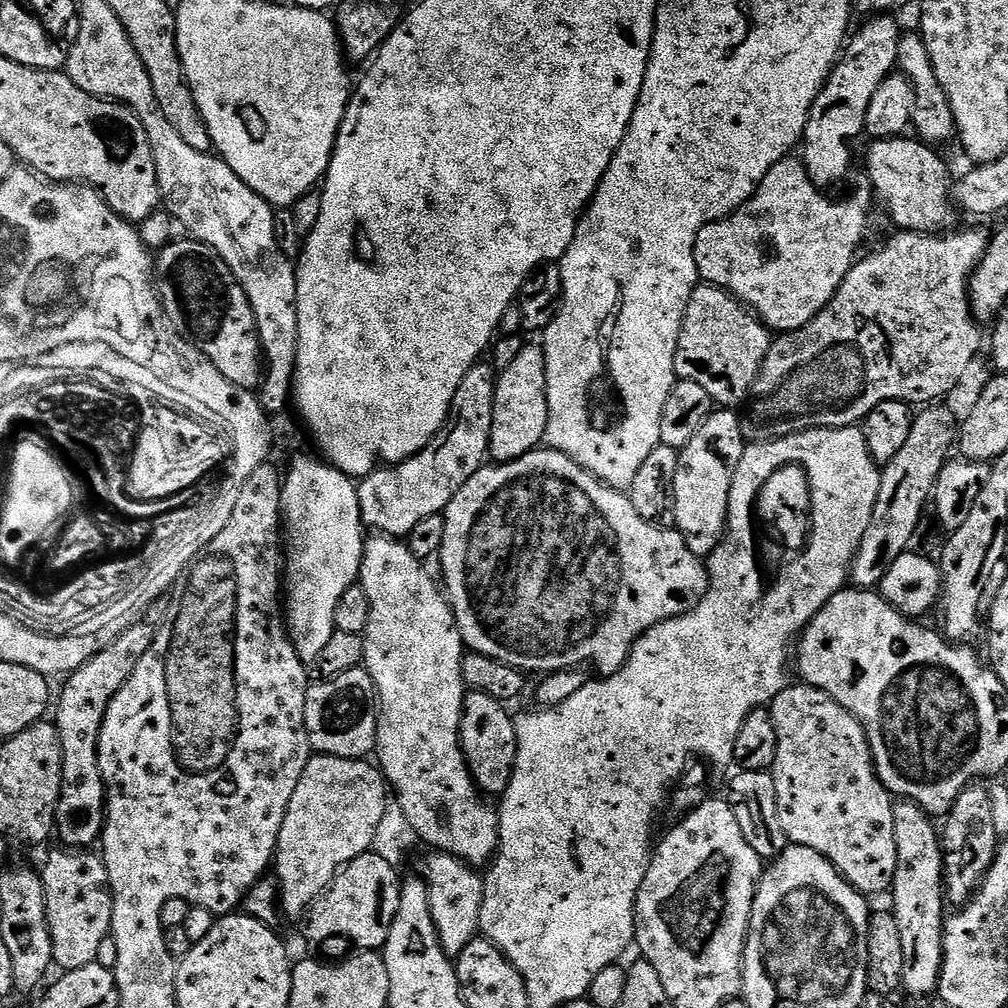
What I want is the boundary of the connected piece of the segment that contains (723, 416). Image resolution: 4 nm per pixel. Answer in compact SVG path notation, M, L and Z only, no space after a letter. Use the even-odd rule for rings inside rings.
M714 410L708 415L702 422L700 429L694 434L694 438L690 438L690 442L686 442L686 446L679 449L680 457L678 458L678 468L674 474L674 482L672 483L672 495L670 497L670 516L673 516L674 527L677 532L680 532L684 536L686 546L693 552L697 558L706 558L711 552L717 548L720 544L720 539L726 535L724 531L724 523L728 520L728 503L730 502L730 482L734 478L734 470L738 466L738 462L742 458L744 449L746 447L746 439L744 440L744 432L746 433L745 425L735 416L735 411L732 410Z

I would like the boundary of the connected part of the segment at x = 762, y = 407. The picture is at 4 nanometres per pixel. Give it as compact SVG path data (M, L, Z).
M968 228L965 232L956 231L952 230L947 234L933 234L896 230L881 248L874 249L869 256L861 255L853 263L846 278L841 282L840 288L832 295L831 302L813 320L802 325L798 330L777 335L773 339L770 350L760 367L758 378L752 383L752 391L746 401L747 427L749 429L757 428L760 434L768 438L789 436L799 428L850 428L863 422L870 414L870 410L874 410L874 406L878 406L878 402L902 400L909 406L928 406L933 402L943 401L945 399L943 396L947 392L954 391L956 383L967 374L968 367L971 366L972 359L976 356L976 347L980 344L980 332L976 329L978 324L972 315L968 286L972 271L976 268L984 251L988 249L990 239L989 233L984 233L980 228Z

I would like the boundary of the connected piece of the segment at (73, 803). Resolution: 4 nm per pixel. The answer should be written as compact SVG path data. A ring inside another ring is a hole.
M125 627L111 643L96 651L81 668L74 670L63 681L60 701L55 701L54 723L60 735L62 774L60 793L56 803L55 835L65 840L72 850L84 850L99 841L106 819L106 789L98 766L98 738L104 709L113 693L122 687L132 673L139 656L152 643L153 629Z

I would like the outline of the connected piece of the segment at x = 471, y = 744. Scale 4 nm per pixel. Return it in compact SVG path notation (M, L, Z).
M469 691L460 712L460 749L481 793L499 797L508 788L516 766L516 722L503 703L488 692Z

